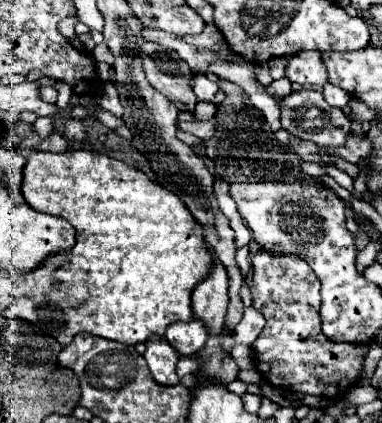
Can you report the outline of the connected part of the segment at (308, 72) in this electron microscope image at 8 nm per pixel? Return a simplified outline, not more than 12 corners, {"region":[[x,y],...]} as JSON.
{"region":[[304,50],[288,62],[298,84],[328,82],[320,50]]}

